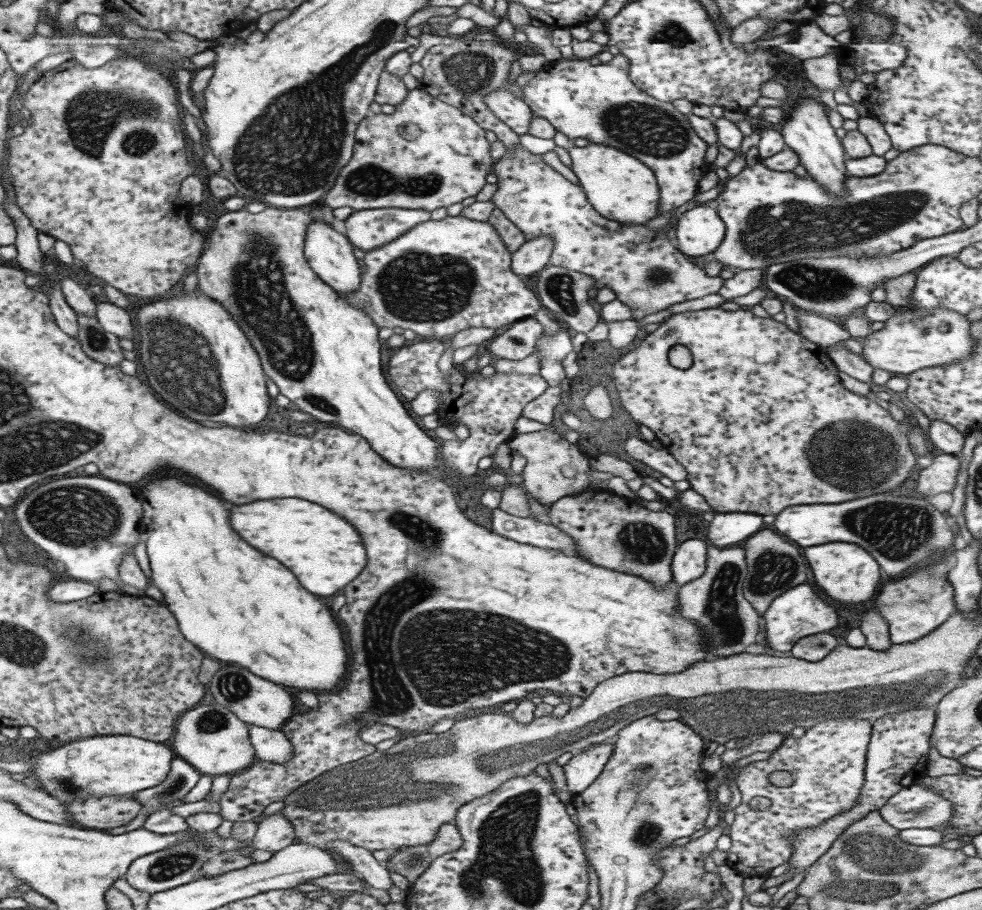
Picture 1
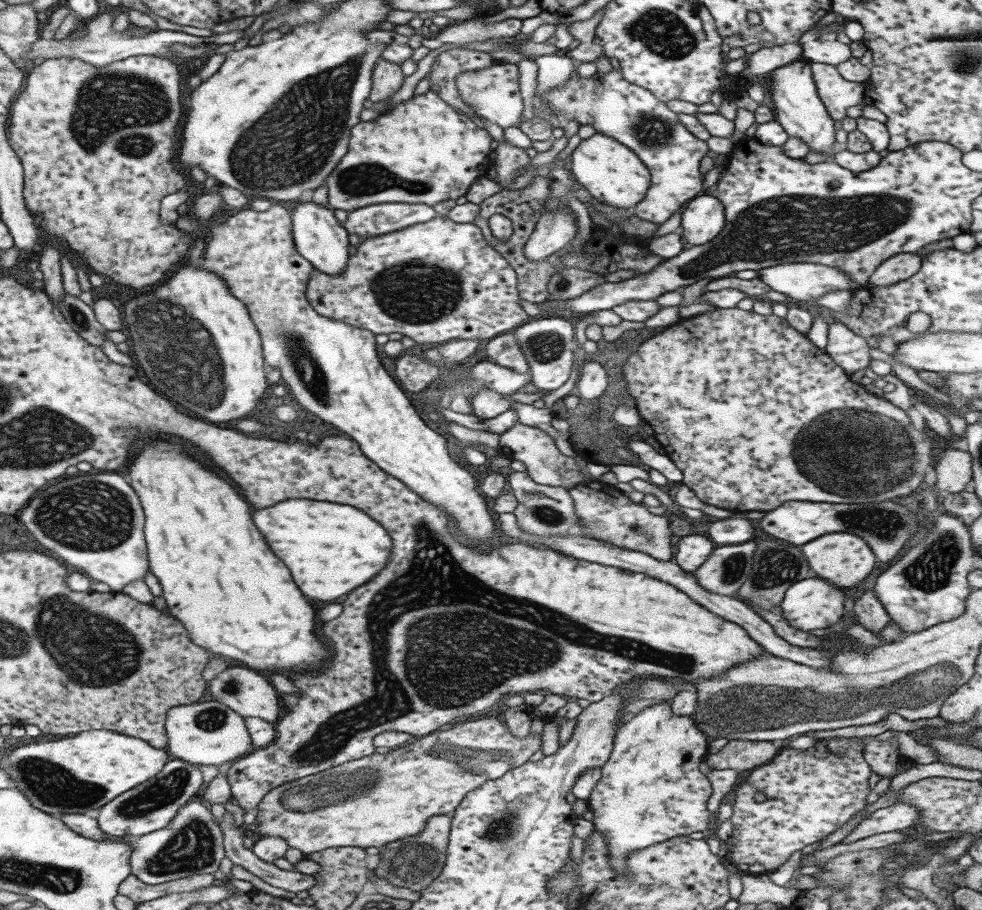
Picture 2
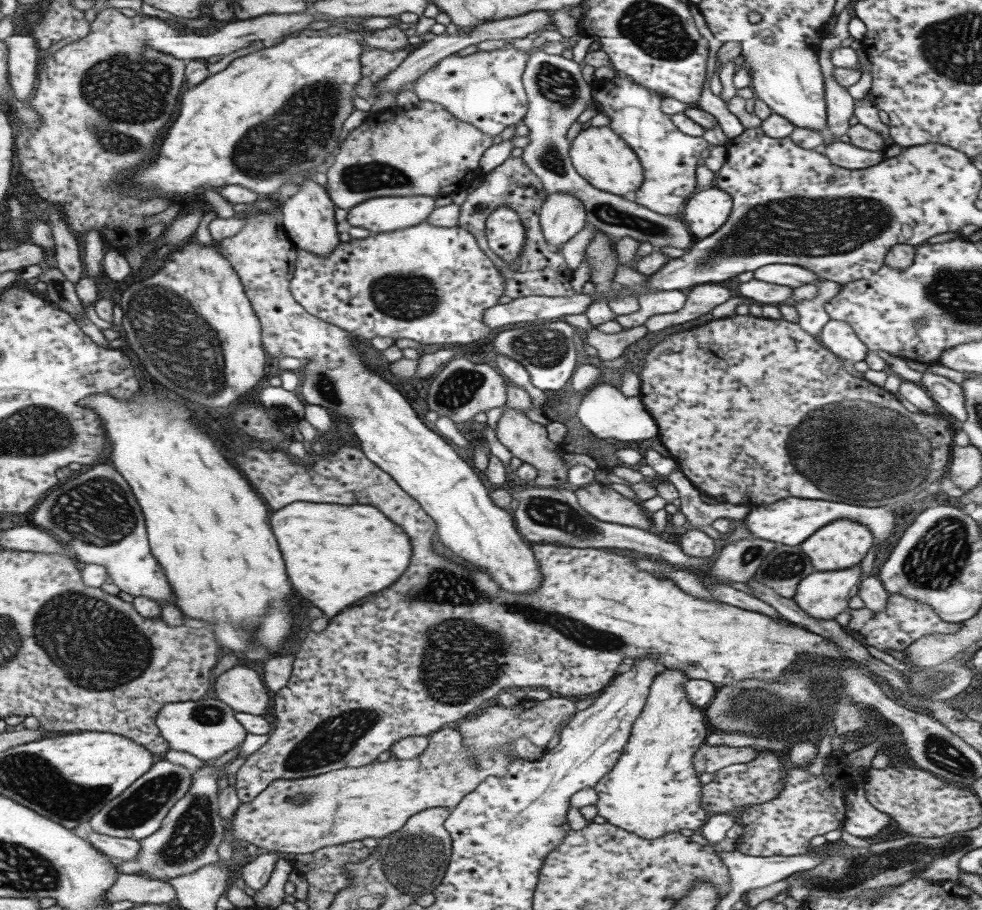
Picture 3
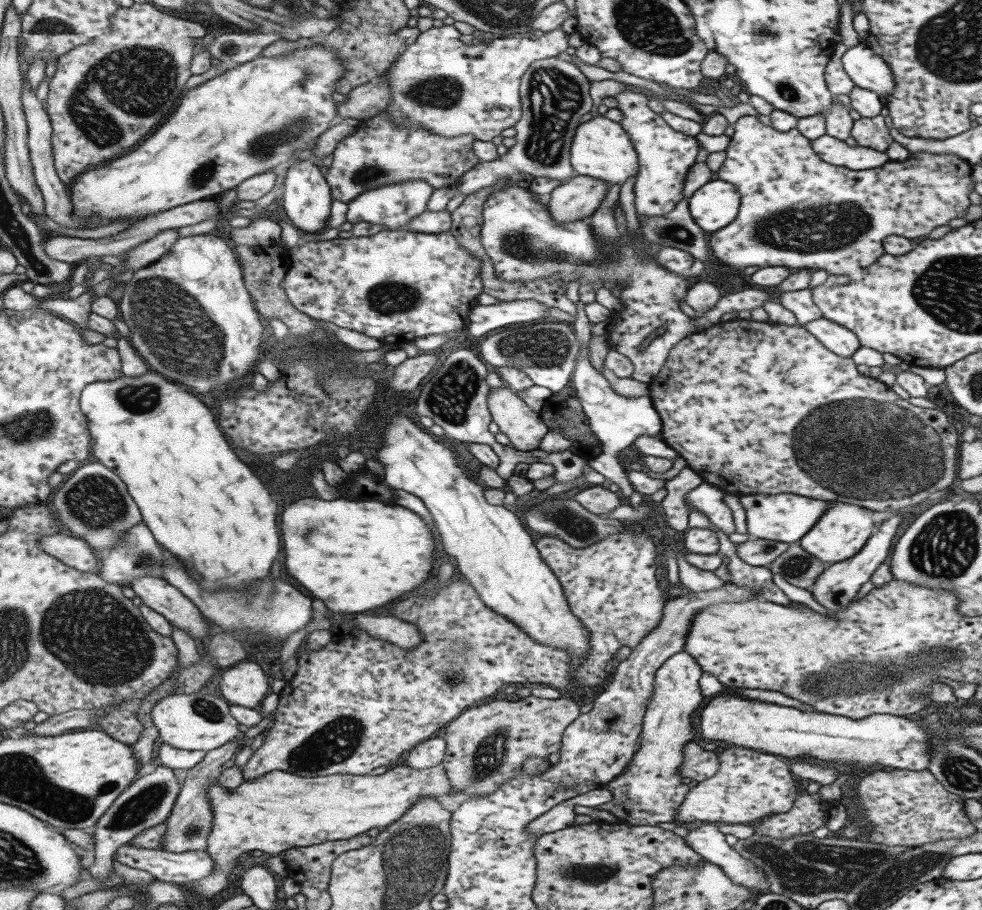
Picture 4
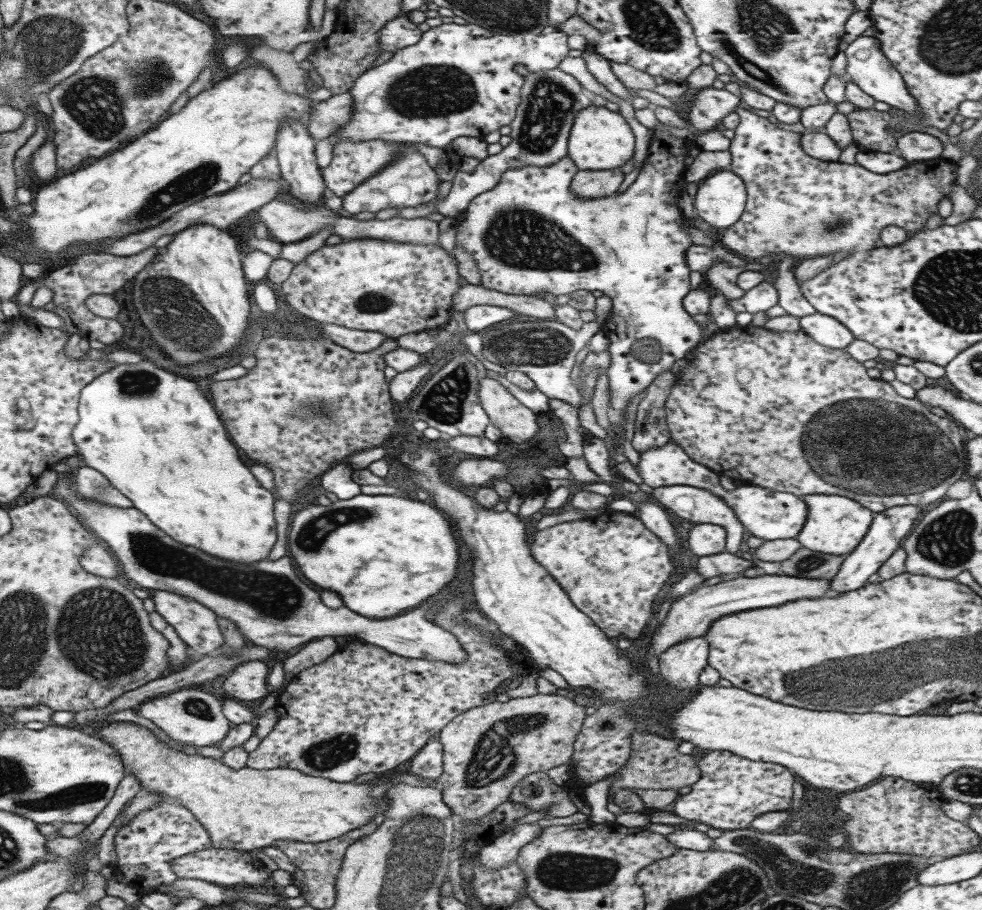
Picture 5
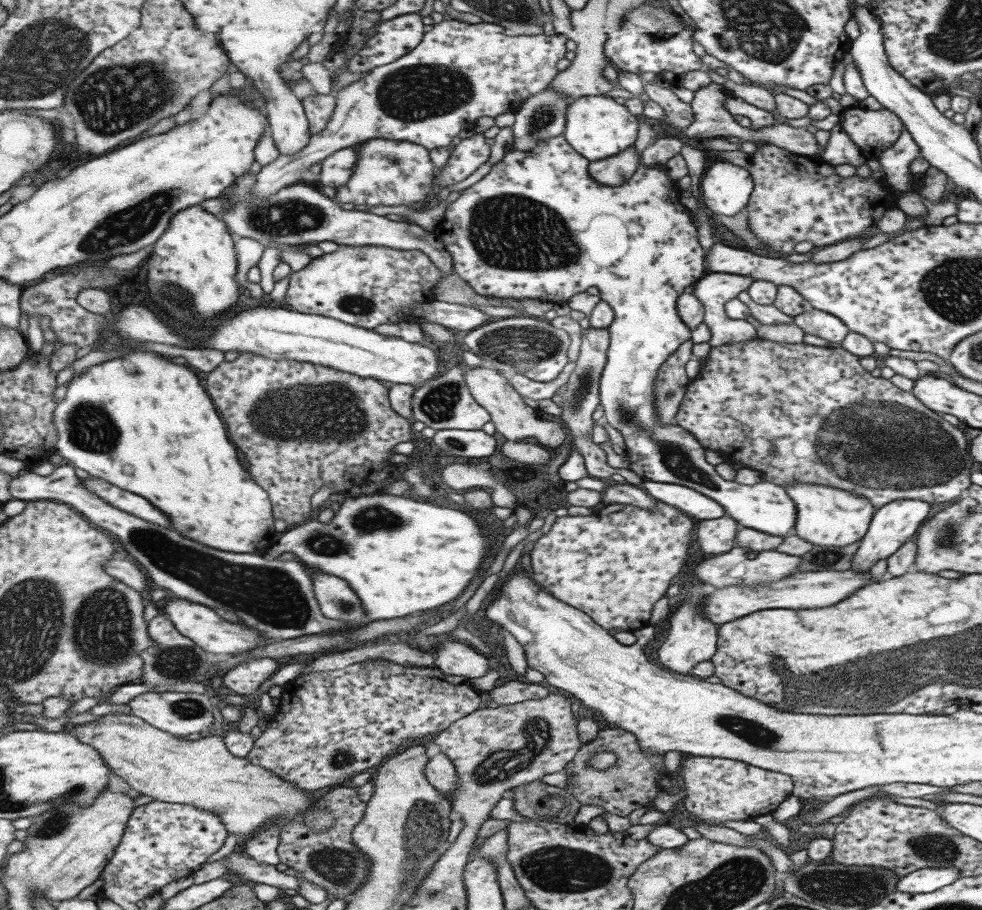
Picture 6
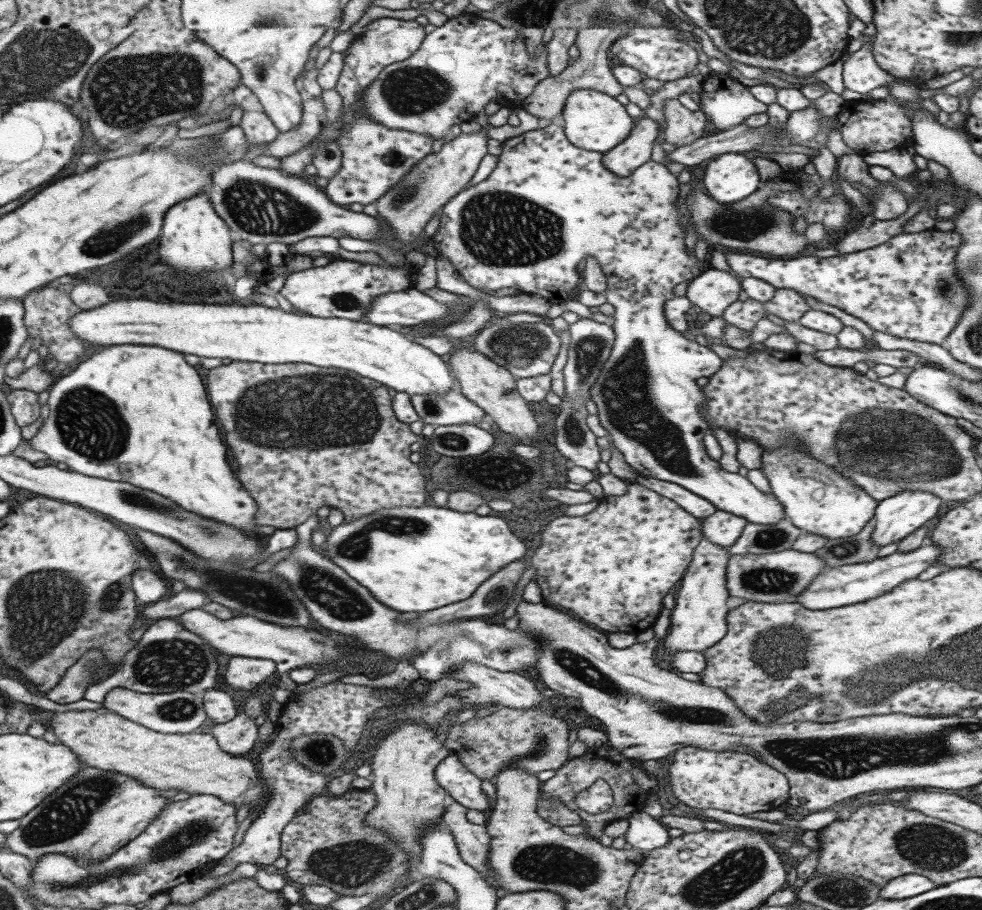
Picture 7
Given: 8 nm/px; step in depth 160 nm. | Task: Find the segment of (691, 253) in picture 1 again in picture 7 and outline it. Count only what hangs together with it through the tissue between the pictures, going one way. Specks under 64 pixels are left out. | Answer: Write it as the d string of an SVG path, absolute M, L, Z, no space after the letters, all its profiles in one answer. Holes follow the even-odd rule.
M725 153L709 159L702 182L705 192L721 204L741 200L761 184L751 156L742 153Z

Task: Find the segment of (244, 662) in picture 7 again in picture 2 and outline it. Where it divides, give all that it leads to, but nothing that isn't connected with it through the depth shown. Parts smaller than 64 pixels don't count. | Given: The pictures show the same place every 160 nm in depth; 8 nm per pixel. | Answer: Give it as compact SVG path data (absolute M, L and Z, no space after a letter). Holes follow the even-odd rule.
M226 668L209 681L209 692L215 701L229 707L243 718L257 717L270 723L277 722L275 718L279 716L279 694L267 678L259 676L253 670Z

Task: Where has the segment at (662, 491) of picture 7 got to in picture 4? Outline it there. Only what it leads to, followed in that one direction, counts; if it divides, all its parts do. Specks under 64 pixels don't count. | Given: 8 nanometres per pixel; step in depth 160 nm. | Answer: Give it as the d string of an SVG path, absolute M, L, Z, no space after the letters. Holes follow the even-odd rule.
M703 482L689 490L684 496L684 504L696 508L701 515L705 515L709 523L717 531L731 534L735 531L730 509L723 502L725 493L715 486Z

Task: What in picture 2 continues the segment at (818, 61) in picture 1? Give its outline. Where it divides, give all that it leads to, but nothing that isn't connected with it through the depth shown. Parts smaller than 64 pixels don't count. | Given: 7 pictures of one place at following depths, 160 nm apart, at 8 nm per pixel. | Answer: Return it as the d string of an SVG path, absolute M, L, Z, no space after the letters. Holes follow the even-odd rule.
M810 63L810 71L820 102L833 121L841 121L846 117L847 108L865 102L863 82L843 80L837 69L831 65Z

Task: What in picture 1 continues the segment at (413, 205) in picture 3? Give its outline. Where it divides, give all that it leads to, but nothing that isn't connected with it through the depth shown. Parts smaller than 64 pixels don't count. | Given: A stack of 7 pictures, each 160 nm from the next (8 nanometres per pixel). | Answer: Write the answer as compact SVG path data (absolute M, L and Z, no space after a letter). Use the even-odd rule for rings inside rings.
M372 208L353 211L338 227L352 247L363 253L383 247L416 224L429 220L423 209Z

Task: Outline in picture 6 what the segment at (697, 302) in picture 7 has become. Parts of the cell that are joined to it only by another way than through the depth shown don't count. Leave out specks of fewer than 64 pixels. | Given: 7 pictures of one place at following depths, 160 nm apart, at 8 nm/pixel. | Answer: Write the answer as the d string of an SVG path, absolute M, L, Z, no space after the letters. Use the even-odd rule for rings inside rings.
M705 272L704 275L693 283L693 296L700 300L703 307L703 324L707 326L710 332L709 346L723 346L724 344L733 344L734 342L745 342L756 337L756 330L749 326L745 319L737 320L727 318L724 311L724 302L737 298L741 292L746 292L747 287L753 282L748 276L739 274L729 274L724 272Z

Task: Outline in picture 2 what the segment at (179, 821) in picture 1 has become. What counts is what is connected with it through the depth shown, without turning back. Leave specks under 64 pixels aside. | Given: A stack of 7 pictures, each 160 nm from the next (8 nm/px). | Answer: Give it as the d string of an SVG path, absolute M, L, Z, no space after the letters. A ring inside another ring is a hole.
M169 758L155 776L122 792L98 808L94 813L97 826L111 838L130 839L161 830L175 816L179 807L200 793L203 784L201 771L195 765Z

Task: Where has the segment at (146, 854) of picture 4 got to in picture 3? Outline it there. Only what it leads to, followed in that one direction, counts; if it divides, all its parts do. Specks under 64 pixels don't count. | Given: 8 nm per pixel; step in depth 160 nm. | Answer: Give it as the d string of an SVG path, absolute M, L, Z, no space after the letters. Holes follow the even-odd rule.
M93 831L87 835L87 842L100 850L105 856L108 856L108 858L113 858L115 862L134 860L140 851L138 840L105 836Z

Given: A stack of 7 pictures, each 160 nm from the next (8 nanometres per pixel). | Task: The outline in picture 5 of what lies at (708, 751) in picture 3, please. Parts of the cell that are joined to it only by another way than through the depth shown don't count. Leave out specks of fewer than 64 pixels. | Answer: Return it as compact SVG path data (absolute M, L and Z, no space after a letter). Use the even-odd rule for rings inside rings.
M633 730L630 735L630 755L625 761L625 764L608 778L612 778L609 788L606 792L608 802L617 804L623 813L637 813L642 810L643 804L641 799L633 790L675 790L683 788L683 786L691 786L700 775L700 770L697 768L696 760L699 753L692 752L691 754L681 754L677 751L678 742L667 739L655 734L642 733L641 730Z

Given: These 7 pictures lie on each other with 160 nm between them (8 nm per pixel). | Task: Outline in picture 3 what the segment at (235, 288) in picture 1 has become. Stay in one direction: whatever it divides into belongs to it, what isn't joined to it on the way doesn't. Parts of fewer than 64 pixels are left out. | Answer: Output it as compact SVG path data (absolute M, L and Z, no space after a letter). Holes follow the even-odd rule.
M261 212L261 214L245 219L248 222L235 236L219 241L217 252L227 259L239 277L243 292L258 318L261 329L260 339L264 350L271 357L278 359L282 358L281 356L291 356L309 360L309 363L297 371L299 376L305 375L305 381L300 390L305 402L329 408L331 412L341 416L347 424L351 424L359 440L361 453L367 456L377 468L386 472L401 488L401 491L419 503L425 515L435 523L437 538L447 550L451 550L453 554L469 562L471 566L476 566L478 570L486 572L493 582L497 583L499 589L513 593L513 595L533 593L541 585L542 574L534 559L530 543L523 540L515 530L512 512L493 504L488 496L487 488L481 484L477 473L457 456L448 441L425 427L409 403L405 402L405 398L391 384L385 382L385 379L377 375L375 371L365 368L367 365L361 363L363 353L351 345L353 335L342 328L315 318L295 302L289 290L289 283L295 266L297 249L282 227L277 225L275 218Z

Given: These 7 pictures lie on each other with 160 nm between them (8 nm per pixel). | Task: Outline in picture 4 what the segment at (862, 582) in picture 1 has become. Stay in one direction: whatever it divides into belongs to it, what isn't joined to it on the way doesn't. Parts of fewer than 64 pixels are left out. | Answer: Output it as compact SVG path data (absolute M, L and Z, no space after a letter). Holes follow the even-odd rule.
M828 501L826 509L815 522L815 526L807 534L803 534L803 538L800 538L797 543L811 556L830 565L851 558L859 552L865 541L872 535L873 520L877 516L869 510L843 502Z

